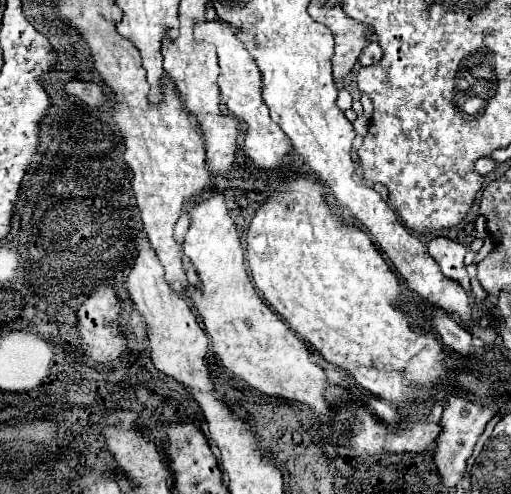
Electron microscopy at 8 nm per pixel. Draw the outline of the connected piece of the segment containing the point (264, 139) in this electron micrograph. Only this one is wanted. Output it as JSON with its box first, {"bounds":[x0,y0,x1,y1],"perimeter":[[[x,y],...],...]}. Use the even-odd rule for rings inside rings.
{"bounds":[195,21,293,171],"perimeter":[[[207,21],[195,25],[195,39],[213,43],[217,47],[219,67],[221,67],[219,89],[227,109],[245,125],[245,141],[247,141],[245,153],[261,171],[275,171],[291,155],[293,145],[279,129],[279,125],[271,121],[269,107],[265,105],[265,101],[261,101],[261,73],[253,57],[245,49],[243,39],[239,37],[239,29],[233,29],[231,25],[221,21]]]}

